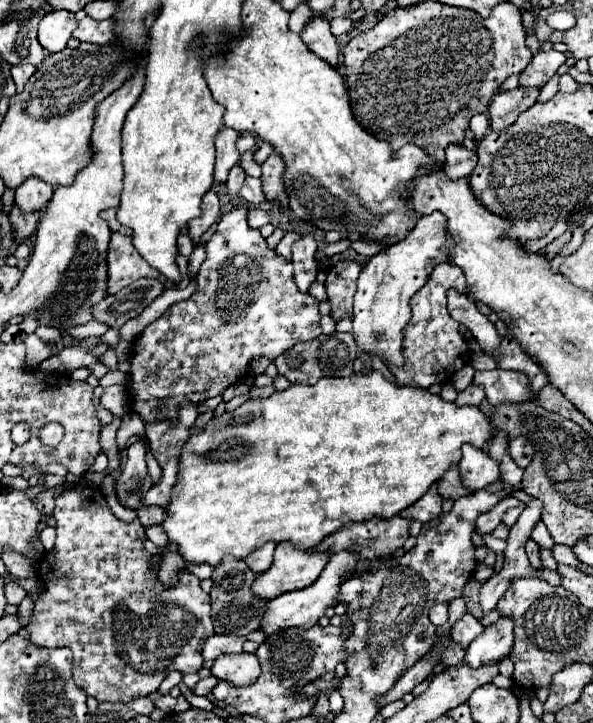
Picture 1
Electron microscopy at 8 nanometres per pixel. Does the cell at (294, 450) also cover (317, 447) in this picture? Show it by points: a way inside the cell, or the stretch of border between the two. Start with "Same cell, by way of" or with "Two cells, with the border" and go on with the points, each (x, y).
Same cell, by way of (309, 457)

